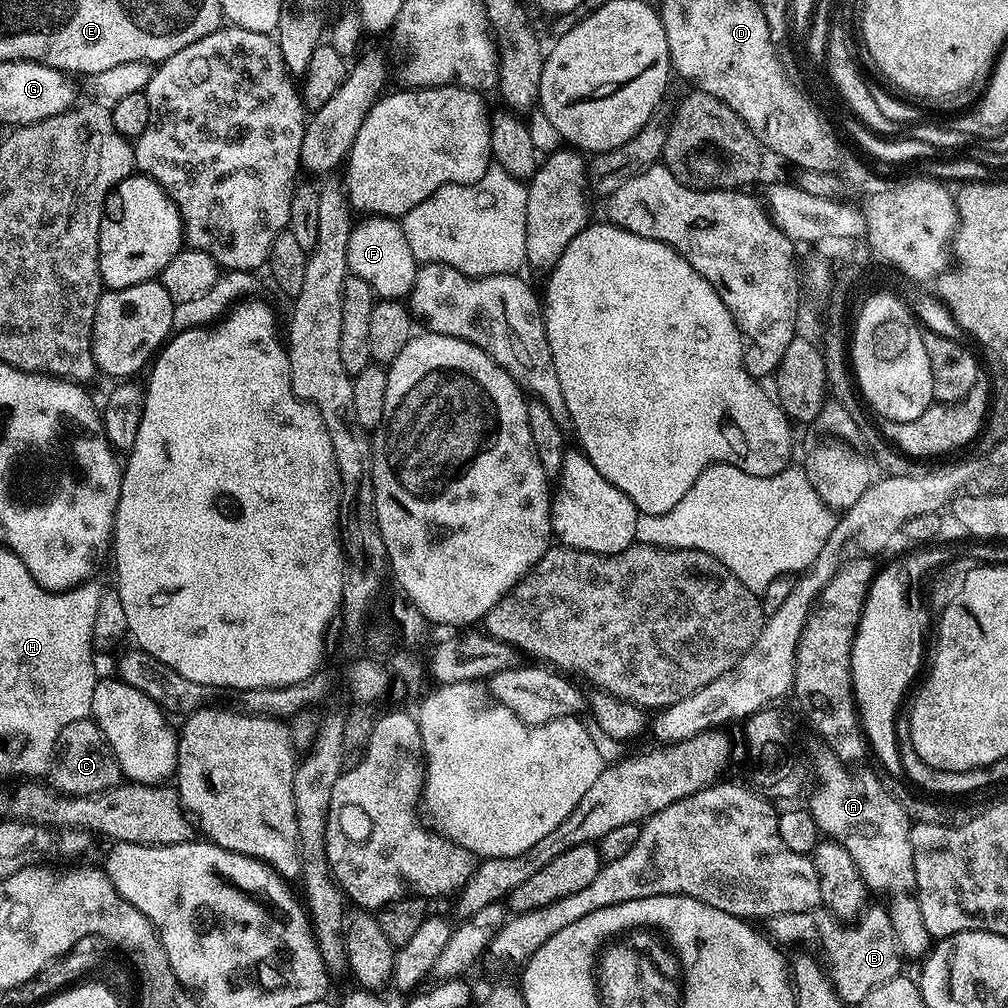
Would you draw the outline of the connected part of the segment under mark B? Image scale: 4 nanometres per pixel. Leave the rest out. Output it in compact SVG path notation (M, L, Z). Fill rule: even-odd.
M820 906L813 912L780 914L774 918L774 924L776 924L774 940L780 946L790 944L802 936L808 936L811 932L816 935L816 940L820 943L821 950L824 951L823 959L826 961L826 971L831 976L832 985L835 986L836 992L845 1005L858 1006L862 1002L862 998L866 998L866 994L870 994L870 990L901 975L900 939L896 937L887 907L865 907L855 922L845 922L843 919L833 916L827 908Z

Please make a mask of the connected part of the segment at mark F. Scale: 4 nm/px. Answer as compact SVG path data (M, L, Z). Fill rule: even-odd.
M369 217L365 221L362 224L357 223L350 234L349 273L367 280L379 299L403 301L411 297L418 261L410 250L410 242L406 242L403 223L391 217Z

